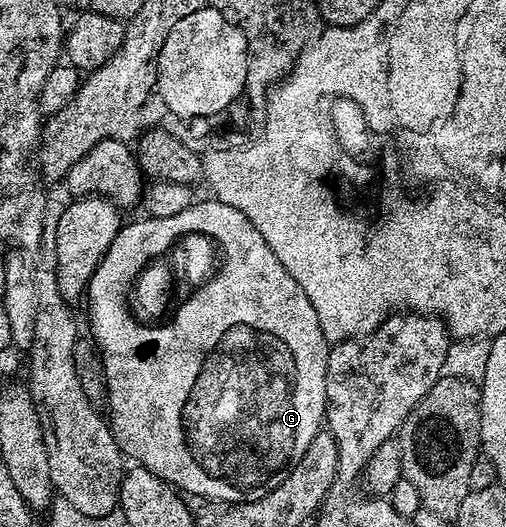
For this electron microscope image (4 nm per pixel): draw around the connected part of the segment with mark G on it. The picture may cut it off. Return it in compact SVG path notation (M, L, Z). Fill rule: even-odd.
M207 198L207 199L208 199L208 200L204 200L204 201L202 201L202 202L201 202L201 204L200 204L200 201L199 201L199 202L194 202L194 203L193 203L193 204L191 204L191 205L190 205L190 206L189 206L189 207L188 207L188 208L187 208L187 209L186 209L186 210L182 210L182 214L174 214L174 215L172 215L172 216L171 216L171 217L170 217L170 218L154 218L154 217L153 217L153 216L148 216L148 217L147 217L147 218L143 218L143 219L144 219L144 220L136 220L136 221L134 221L134 222L133 222L133 224L128 224L128 223L125 223L125 224L124 224L124 225L123 225L123 227L121 227L121 229L120 229L120 233L118 233L118 234L117 234L117 235L116 235L116 237L115 237L115 238L114 238L114 242L113 242L113 243L112 243L112 245L111 245L111 246L110 246L110 250L109 250L109 251L108 251L108 252L107 252L107 254L105 254L105 255L104 255L104 257L103 257L103 258L102 258L102 262L101 262L101 263L100 263L100 265L99 265L99 266L98 266L98 270L97 270L97 271L96 271L96 273L94 273L94 275L93 275L93 276L92 276L92 281L90 281L90 282L89 282L89 283L88 283L88 291L87 291L87 293L86 293L86 305L87 305L87 304L88 304L88 320L89 320L89 322L90 322L90 323L92 323L92 332L90 332L90 336L91 336L91 339L93 339L93 340L95 340L95 342L96 342L96 347L97 347L97 348L99 348L99 349L100 349L100 355L101 355L101 356L103 356L103 357L104 357L104 382L105 382L105 385L106 385L106 392L107 392L107 396L106 396L106 419L107 419L107 421L108 421L108 423L109 423L109 425L110 425L110 427L111 427L111 429L112 429L112 437L113 437L113 438L114 438L114 439L115 439L115 440L116 440L116 445L117 445L117 446L119 446L119 448L120 448L120 451L121 451L121 452L123 452L123 453L124 453L124 455L125 455L125 457L127 457L127 459L128 459L128 460L129 460L129 461L132 461L132 462L135 462L135 463L136 463L136 464L137 464L137 465L139 465L139 467L142 467L142 468L145 468L145 469L146 469L146 470L150 470L150 471L151 471L151 472L152 472L152 473L154 473L154 475L155 475L155 476L157 476L157 477L158 477L158 478L162 478L162 479L163 479L163 480L165 480L165 481L166 481L166 482L167 482L167 484L171 484L171 485L172 485L172 487L173 487L173 488L175 488L175 489L177 489L177 490L179 490L179 491L180 491L180 492L181 492L181 493L184 493L184 494L198 494L198 495L199 495L199 496L205 496L205 497L206 497L206 498L210 498L210 499L211 499L211 500L227 500L227 501L228 501L228 503L230 503L230 504L248 504L248 503L250 503L250 501L251 501L251 500L257 500L257 499L258 499L258 498L262 498L262 497L263 497L263 496L265 496L265 495L266 495L266 494L270 494L270 490L274 490L274 489L275 489L275 488L277 488L277 486L279 486L279 485L280 485L280 483L281 483L281 482L283 482L283 480L284 480L284 479L286 479L286 478L287 478L287 476L288 476L288 472L289 472L289 471L290 471L290 470L294 470L294 466L298 466L298 462L299 462L299 461L300 461L300 459L301 459L301 458L302 458L302 454L306 454L306 446L310 446L310 442L314 442L314 438L315 438L315 437L316 437L316 435L318 435L318 433L319 433L319 432L321 432L321 430L322 430L322 425L323 425L323 424L324 424L324 423L325 423L325 420L326 420L326 362L327 362L327 361L328 361L328 350L329 350L329 347L330 347L330 340L327 340L327 338L326 338L326 337L324 337L324 328L323 328L323 326L322 326L322 325L320 325L320 324L323 324L323 323L322 323L322 318L321 318L321 317L320 317L320 316L319 316L319 315L318 315L318 314L314 314L314 306L310 306L310 298L306 298L306 294L304 294L304 293L303 293L303 292L302 292L302 287L300 287L300 286L298 286L298 283L296 283L296 282L294 282L294 278L292 278L292 277L291 277L291 276L290 276L290 274L288 274L288 273L287 273L287 272L286 272L286 268L285 268L285 267L284 267L284 266L282 266L282 263L280 263L280 262L279 262L279 260L278 260L278 257L277 257L277 255L276 255L276 254L274 254L274 251L272 251L272 250L270 250L270 246L268 246L268 245L267 245L267 244L266 244L266 240L265 240L265 239L264 239L264 238L263 238L263 236L262 236L262 235L261 235L261 234L260 234L260 233L259 233L259 232L258 232L258 230L256 230L256 229L255 229L255 226L254 226L254 223L253 223L253 222L250 222L250 219L248 219L248 218L246 218L246 214L242 214L242 213L241 213L241 212L239 212L239 211L238 211L238 210L234 210L234 206L226 206L226 205L225 205L225 204L223 204L223 202L222 202L222 201L220 201L220 200L218 200L218 199L215 199L215 198ZM191 236L205 236L205 238L206 238L206 239L208 239L208 240L217 240L217 242L218 242L218 243L220 243L220 252L221 252L221 254L222 254L222 255L224 255L224 261L222 261L222 262L221 262L221 264L220 264L220 273L218 273L218 274L217 274L217 276L216 276L216 277L214 277L214 278L213 278L213 280L212 280L212 281L210 281L210 282L209 282L209 284L204 284L204 285L202 285L202 286L201 286L201 288L200 288L200 289L198 289L198 290L197 290L197 292L196 292L196 293L194 293L194 294L193 294L193 296L192 296L192 297L190 297L190 298L189 298L189 300L188 300L188 301L186 301L186 302L185 302L185 304L180 304L180 305L178 305L178 306L177 306L177 308L176 308L176 309L174 309L174 310L173 310L173 312L172 312L172 308L171 308L171 306L170 306L170 305L168 305L168 304L164 304L164 305L162 305L162 306L161 306L161 308L160 308L160 284L161 284L161 286L162 286L162 287L164 287L164 288L176 288L176 287L178 287L178 286L179 286L179 284L180 284L180 279L182 279L182 278L183 278L183 276L185 276L185 278L186 278L186 279L188 279L188 280L189 280L189 282L190 282L190 283L192 283L192 284L196 284L196 283L198 283L198 282L199 282L199 280L200 280L200 256L199 256L199 254L198 254L198 253L196 253L196 252L195 252L195 250L194 250L194 249L192 249L192 248L188 248L188 249L186 249L186 250L185 250L185 252L184 252L184 260L180 260L180 261L176 261L176 260L171 260L171 258L170 258L170 257L168 257L168 256L164 256L164 255L166 255L166 254L167 254L167 252L168 252L168 251L170 251L170 250L171 250L171 248L172 248L172 243L174 243L174 242L175 242L175 240L188 240L188 239L190 239L190 238L191 238ZM159 256L164 256L164 257L162 257L162 258L161 258L161 260L160 260L160 264L161 264L161 266L162 266L162 267L164 267L164 269L162 269L162 270L161 270L161 272L159 272L159 270L158 270L158 269L156 269L156 268L148 268L148 267L150 267L150 266L151 266L151 264L152 264L152 263L154 263L154 262L155 262L155 260L156 260L156 259L158 259L158 258L159 258ZM244 436L248 436L248 444L249 444L249 446L250 446L250 447L252 447L252 448L253 448L253 450L254 450L254 451L256 451L256 452L268 452L268 460L260 460L260 461L258 461L258 462L257 462L257 464L256 464L256 465L254 465L254 466L253 466L253 468L252 468L252 464L251 464L251 462L250 462L250 461L248 461L248 460L244 460Z

